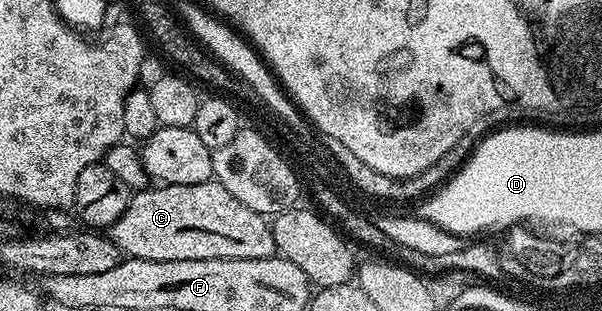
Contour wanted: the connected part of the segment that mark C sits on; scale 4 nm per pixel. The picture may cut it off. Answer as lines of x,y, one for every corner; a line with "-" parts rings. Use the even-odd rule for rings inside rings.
215,179
200,185
165,184
137,190
130,198
128,209
108,229
108,236
123,254
142,260
248,260
275,254
273,228
267,218
241,204

